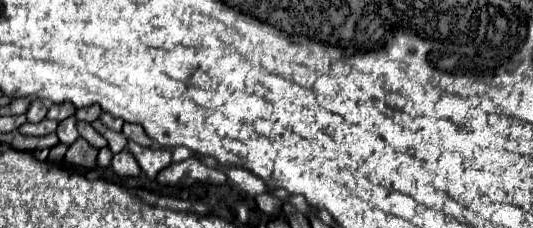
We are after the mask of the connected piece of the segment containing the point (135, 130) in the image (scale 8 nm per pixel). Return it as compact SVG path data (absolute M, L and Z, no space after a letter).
M125 124L125 126L123 126L123 134L125 134L129 140L135 140L135 142L141 144L141 146L153 146L153 140L145 134L145 130L143 130L139 124Z

